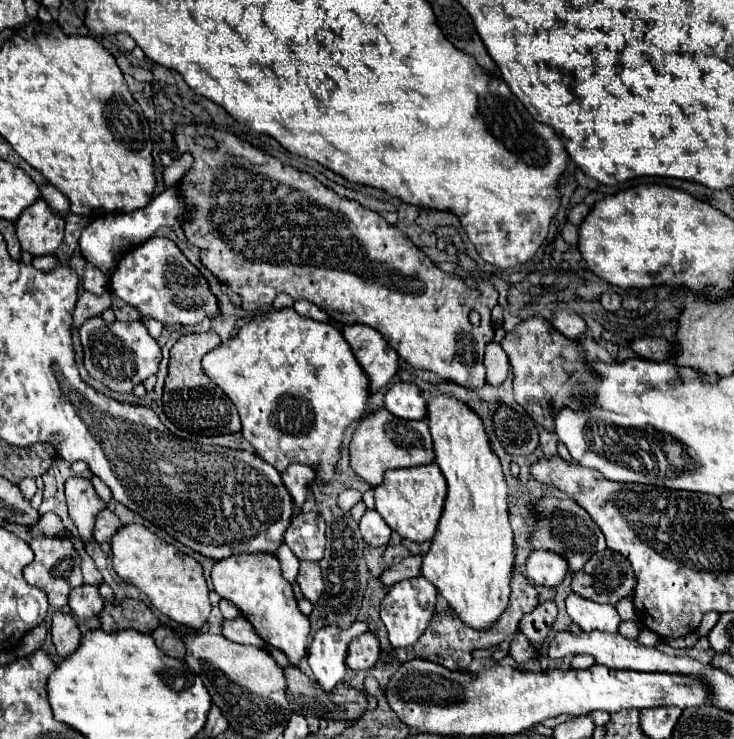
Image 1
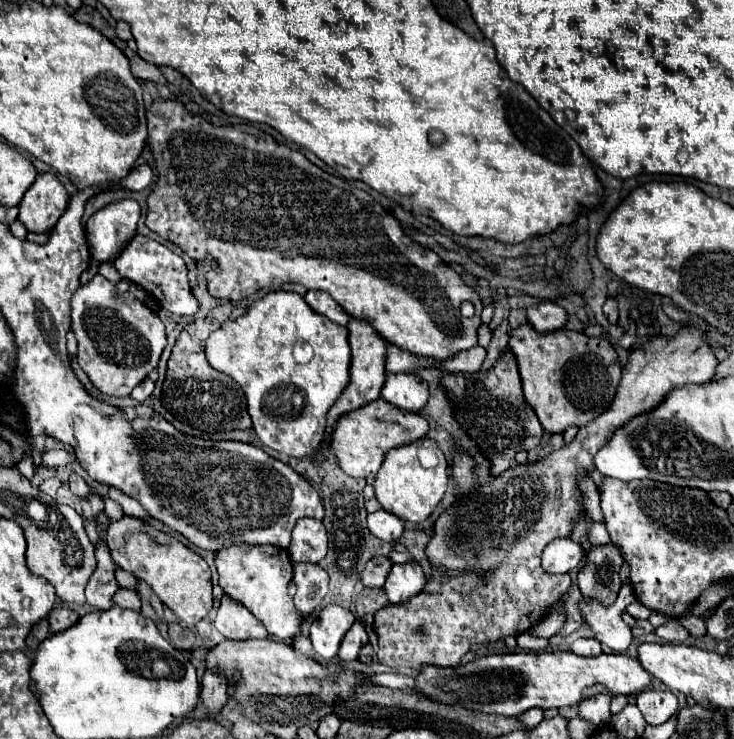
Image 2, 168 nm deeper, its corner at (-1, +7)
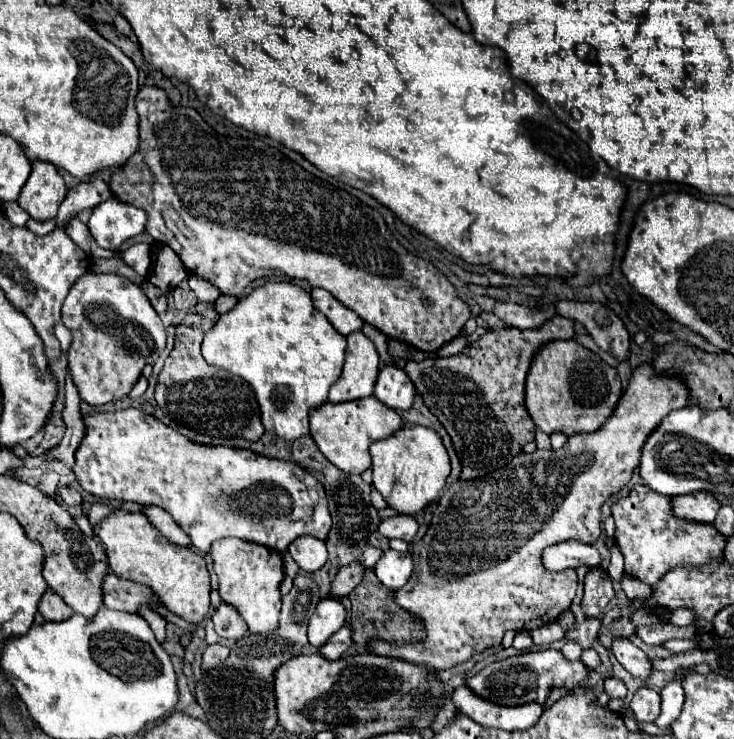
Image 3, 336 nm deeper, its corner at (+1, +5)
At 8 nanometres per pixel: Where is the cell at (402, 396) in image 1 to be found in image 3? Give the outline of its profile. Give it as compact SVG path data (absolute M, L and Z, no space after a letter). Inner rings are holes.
M385 365L379 371L373 395L391 409L407 411L413 405L415 387L411 379L407 379L407 373L403 369L395 365Z

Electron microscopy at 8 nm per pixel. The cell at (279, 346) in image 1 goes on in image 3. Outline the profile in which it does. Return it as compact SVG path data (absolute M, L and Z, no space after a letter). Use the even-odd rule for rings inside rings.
M265 283L253 289L229 313L217 319L217 323L209 333L205 333L201 343L203 357L209 365L227 369L253 387L265 431L277 435L283 441L295 441L311 433L309 413L315 407L327 403L331 383L335 383L343 369L345 347L345 337L339 335L339 331L335 331L335 327L331 327L331 323L327 323L327 319L319 315L319 311L315 311L311 295L291 283Z

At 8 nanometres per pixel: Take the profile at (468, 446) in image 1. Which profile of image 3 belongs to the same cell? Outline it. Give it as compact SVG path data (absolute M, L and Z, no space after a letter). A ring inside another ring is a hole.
M367 547L365 551L363 551L363 555L359 557L359 561L363 563L363 565L367 565L367 567L375 567L375 563L377 563L377 559L383 555L383 551L381 549L377 549L377 547Z

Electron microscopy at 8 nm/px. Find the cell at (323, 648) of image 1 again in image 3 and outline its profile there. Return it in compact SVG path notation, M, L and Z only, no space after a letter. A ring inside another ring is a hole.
M327 597L319 601L317 611L309 619L309 643L315 649L323 647L323 643L327 643L327 639L345 625L345 617L347 613L339 599Z

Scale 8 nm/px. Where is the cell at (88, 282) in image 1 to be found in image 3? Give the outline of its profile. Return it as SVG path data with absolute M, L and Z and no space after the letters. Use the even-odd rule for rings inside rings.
M85 273L69 291L61 319L73 335L69 367L79 395L91 405L129 397L147 363L165 349L165 329L141 287L113 273Z

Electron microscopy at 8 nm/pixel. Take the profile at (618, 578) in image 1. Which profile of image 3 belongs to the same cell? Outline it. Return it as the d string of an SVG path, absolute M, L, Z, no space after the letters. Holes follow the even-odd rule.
M601 565L589 569L589 573L585 575L585 595L581 601L583 613L587 617L601 615L613 597L613 581L607 571Z

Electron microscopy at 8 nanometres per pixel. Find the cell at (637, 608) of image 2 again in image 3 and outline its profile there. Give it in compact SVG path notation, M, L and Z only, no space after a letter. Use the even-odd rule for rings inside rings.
M625 575L625 577L623 577L621 587L623 587L625 595L627 595L629 599L633 599L633 601L643 601L643 603L645 603L645 601L647 601L647 597L651 595L651 587L647 587L647 585L639 583L637 579L631 579L629 575Z

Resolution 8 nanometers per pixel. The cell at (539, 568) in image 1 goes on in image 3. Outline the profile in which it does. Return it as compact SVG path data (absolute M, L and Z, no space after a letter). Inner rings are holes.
M563 541L543 551L543 565L549 571L579 569L581 565L597 567L599 561L601 561L599 551L593 545L585 545L579 541Z

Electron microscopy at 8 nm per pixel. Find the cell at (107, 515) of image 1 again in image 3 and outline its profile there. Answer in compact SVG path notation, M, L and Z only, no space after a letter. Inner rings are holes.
M63 487L63 489L59 489L59 497L61 497L63 503L69 505L69 507L79 507L79 505L83 505L83 497L81 497L79 491L73 489L73 487Z

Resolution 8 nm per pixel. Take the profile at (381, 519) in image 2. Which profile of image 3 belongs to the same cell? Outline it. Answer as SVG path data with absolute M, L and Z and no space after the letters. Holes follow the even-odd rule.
M395 515L389 519L383 519L379 523L379 533L387 539L403 539L403 541L411 541L417 533L417 521L413 517L407 515Z

